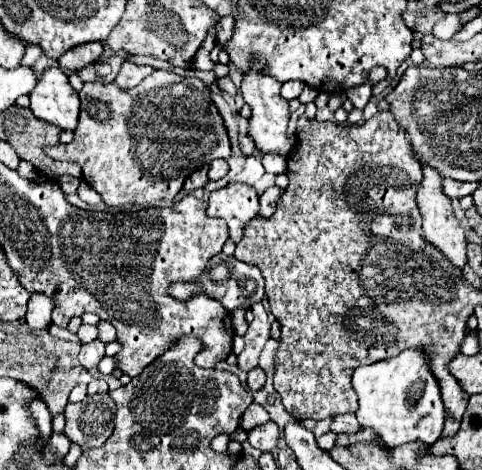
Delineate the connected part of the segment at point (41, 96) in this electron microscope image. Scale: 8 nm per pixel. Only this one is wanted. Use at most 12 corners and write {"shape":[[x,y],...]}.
{"shape":[[59,68],[29,94],[31,112],[75,130],[79,96]]}

